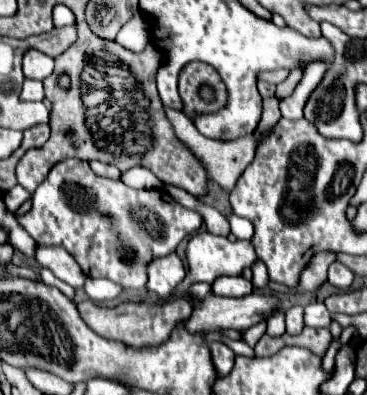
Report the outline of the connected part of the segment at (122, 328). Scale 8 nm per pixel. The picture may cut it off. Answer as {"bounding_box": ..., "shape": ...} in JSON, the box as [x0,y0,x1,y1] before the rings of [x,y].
{"bounding_box":[77,300,191,346],"shape":[[[85,300],[81,304],[77,304],[81,318],[85,320],[85,324],[95,330],[97,334],[111,338],[111,340],[119,340],[125,344],[133,344],[133,346],[145,346],[145,344],[161,344],[163,340],[167,340],[167,336],[171,334],[171,328],[177,320],[185,320],[189,316],[191,304],[187,300],[175,300],[175,302],[167,302],[163,306],[157,304],[119,304],[115,308],[103,308],[93,304],[91,300]]]}

